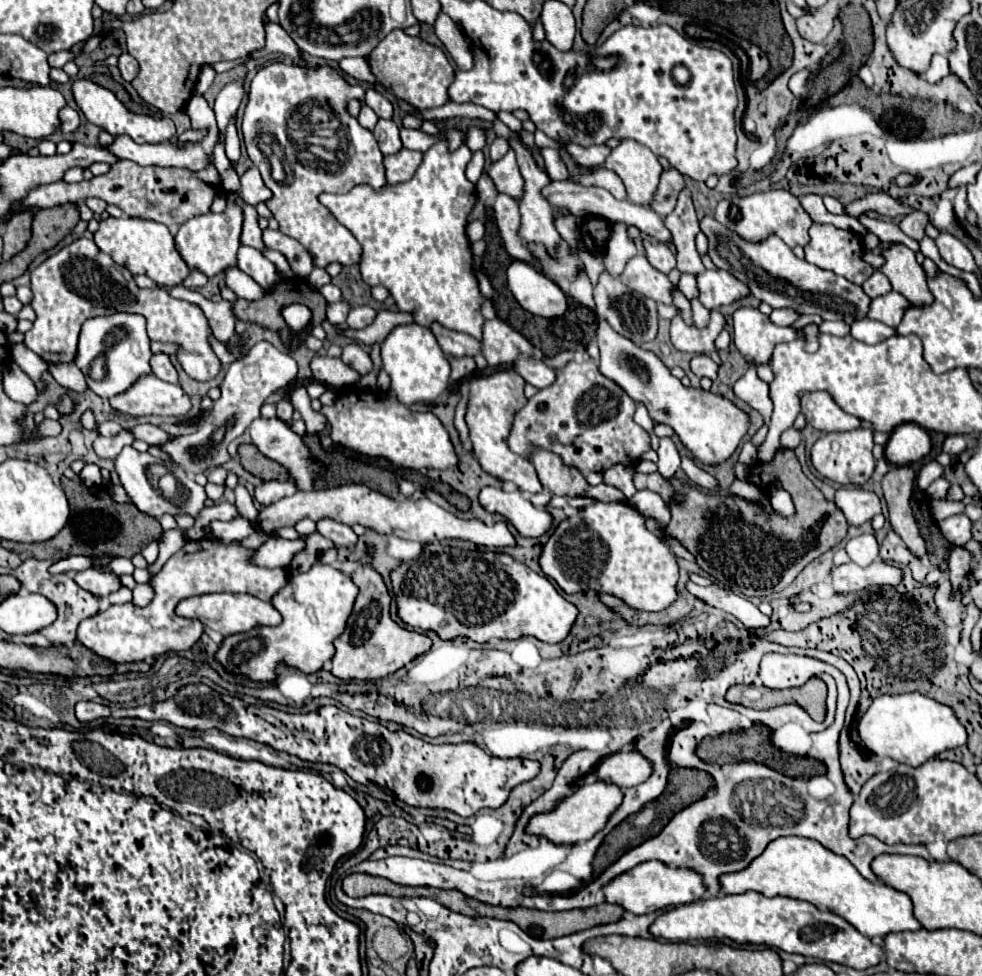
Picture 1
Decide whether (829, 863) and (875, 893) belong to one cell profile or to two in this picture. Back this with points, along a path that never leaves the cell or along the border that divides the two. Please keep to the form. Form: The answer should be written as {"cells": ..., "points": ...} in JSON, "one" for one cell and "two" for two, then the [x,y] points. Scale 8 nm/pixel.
{"cells":"one","points":[[851,879]]}

